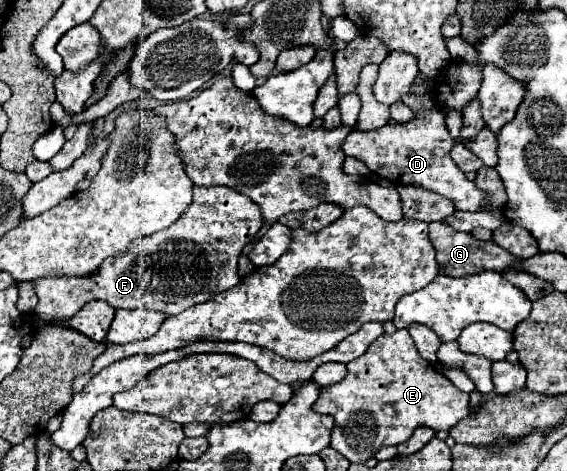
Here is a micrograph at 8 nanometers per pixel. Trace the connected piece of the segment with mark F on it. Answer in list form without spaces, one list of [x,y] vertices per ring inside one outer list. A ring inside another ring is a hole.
[[[194,187],[194,201],[176,223],[150,237],[140,237],[128,251],[108,257],[90,277],[33,280],[38,297],[35,314],[46,323],[66,321],[86,303],[102,299],[114,309],[144,307],[178,315],[240,283],[238,257],[262,225],[260,208],[250,197],[228,187]]]

